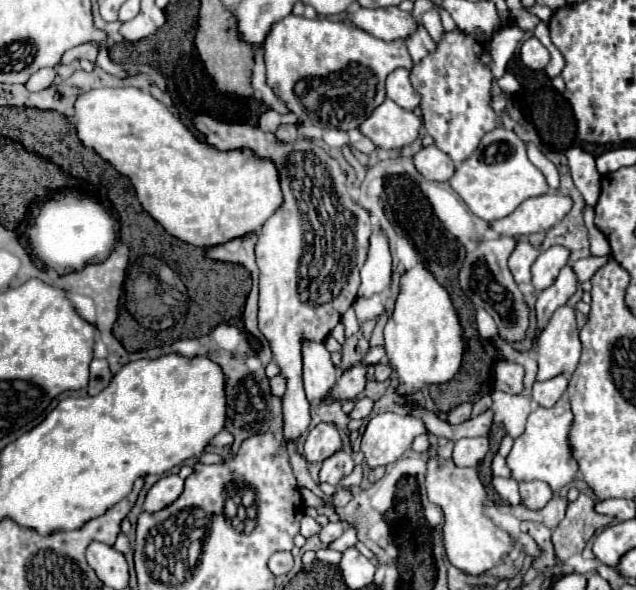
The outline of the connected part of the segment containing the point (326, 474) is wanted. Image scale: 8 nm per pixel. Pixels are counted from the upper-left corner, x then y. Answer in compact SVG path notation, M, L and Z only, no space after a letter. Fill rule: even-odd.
M338 450L338 454L332 454L330 458L326 458L326 462L322 462L322 470L320 470L320 482L328 482L332 486L336 486L344 476L348 476L354 468L354 460L346 450Z

